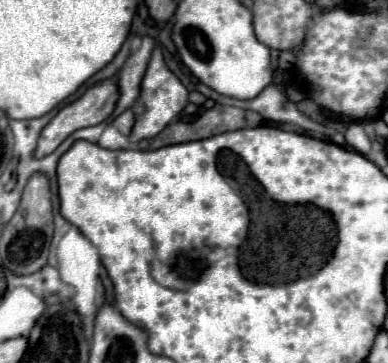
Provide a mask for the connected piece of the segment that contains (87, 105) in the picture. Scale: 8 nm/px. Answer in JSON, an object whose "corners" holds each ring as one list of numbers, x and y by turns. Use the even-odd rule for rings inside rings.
{"corners":[[105,80,105,82,99,82,99,84,91,86,79,100,75,100,75,102,63,106,63,108,57,112,57,116,43,128,33,156,35,156,35,158,43,158,43,156,51,154,51,152,53,152,69,134,73,134,75,130,87,128,87,126,95,126,95,124,101,124,103,120,107,120,109,114,111,114,113,108,115,108,117,96,119,96,117,86,115,86,111,80]]}

